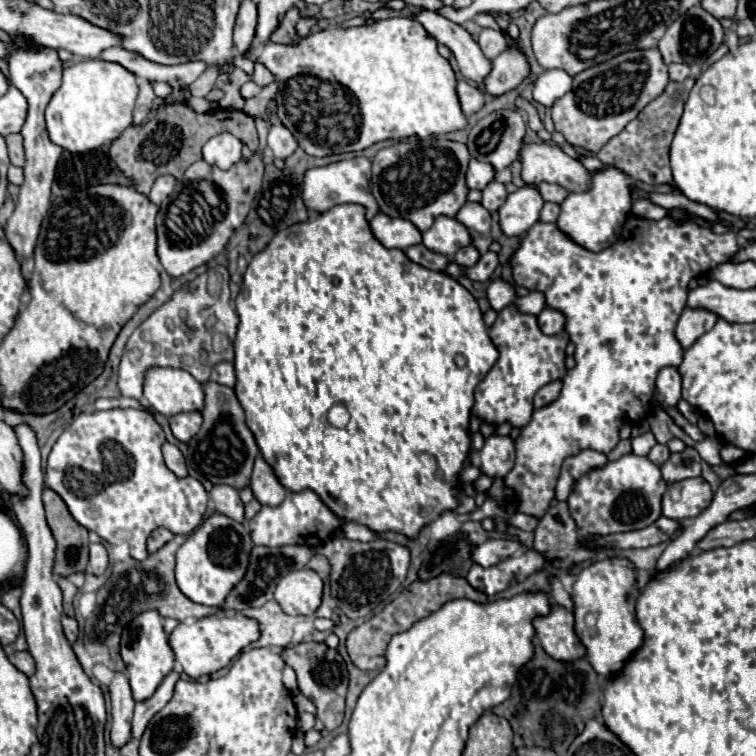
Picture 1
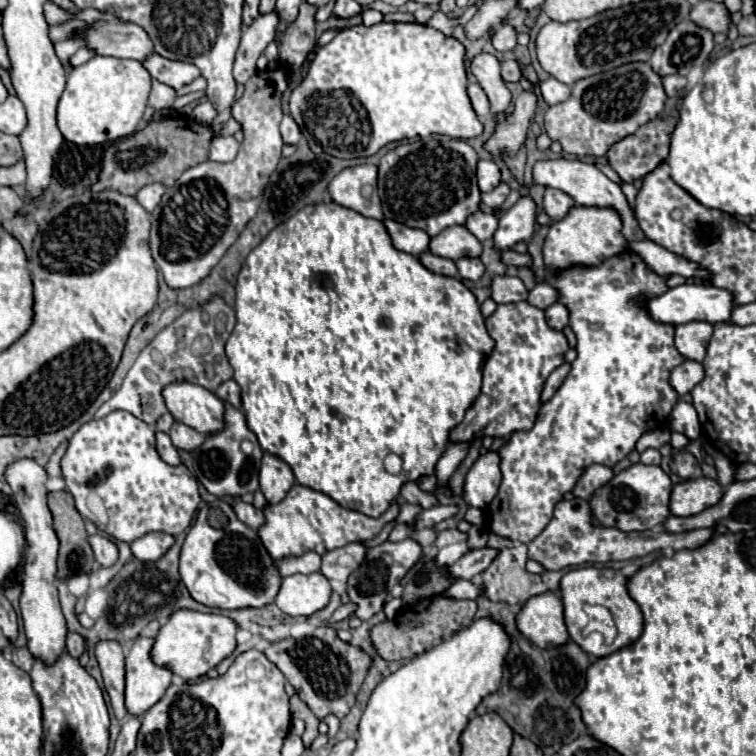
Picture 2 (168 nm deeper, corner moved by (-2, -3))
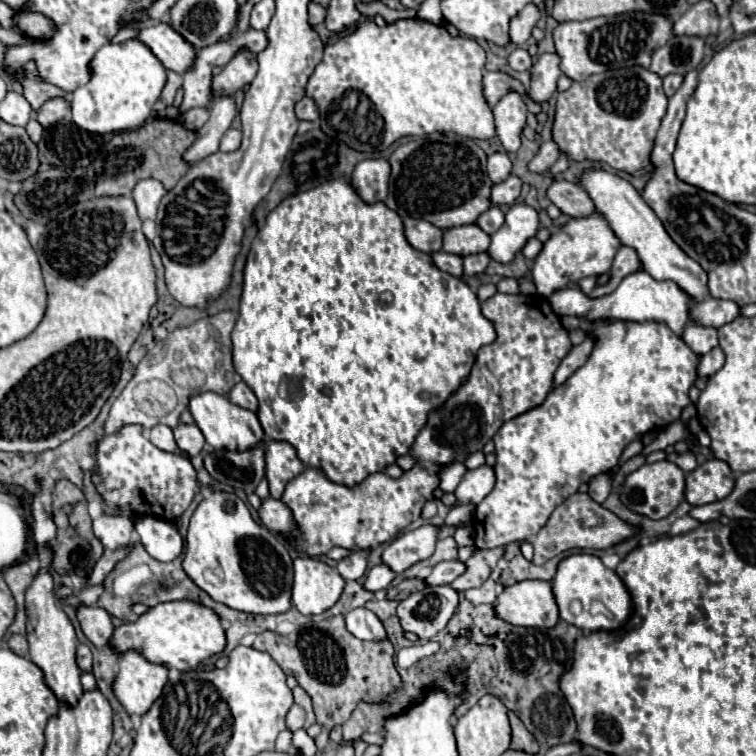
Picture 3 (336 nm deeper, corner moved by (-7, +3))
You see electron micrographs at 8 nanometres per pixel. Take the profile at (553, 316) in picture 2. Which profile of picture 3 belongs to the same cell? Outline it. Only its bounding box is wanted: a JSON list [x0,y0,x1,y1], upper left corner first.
[549,271,689,335]

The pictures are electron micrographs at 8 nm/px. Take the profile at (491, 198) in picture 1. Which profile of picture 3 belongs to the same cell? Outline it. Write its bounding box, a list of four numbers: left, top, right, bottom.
[491,175,523,205]

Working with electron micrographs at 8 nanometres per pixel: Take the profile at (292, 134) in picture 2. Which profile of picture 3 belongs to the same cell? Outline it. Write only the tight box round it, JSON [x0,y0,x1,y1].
[295,97,319,121]

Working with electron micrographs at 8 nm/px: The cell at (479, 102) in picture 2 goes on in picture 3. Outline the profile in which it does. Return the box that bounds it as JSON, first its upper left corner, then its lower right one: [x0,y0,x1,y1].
[483,71,541,115]

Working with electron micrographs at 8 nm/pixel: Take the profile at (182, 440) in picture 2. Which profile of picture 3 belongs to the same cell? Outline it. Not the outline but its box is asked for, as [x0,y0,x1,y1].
[173,423,205,457]

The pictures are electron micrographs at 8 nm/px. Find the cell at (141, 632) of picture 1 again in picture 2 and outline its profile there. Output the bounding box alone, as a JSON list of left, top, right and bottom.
[126,637,172,717]

